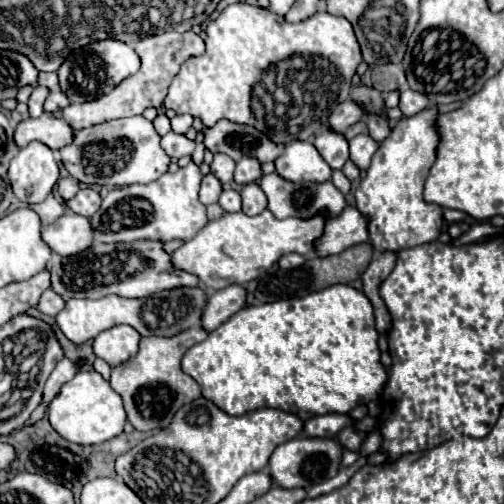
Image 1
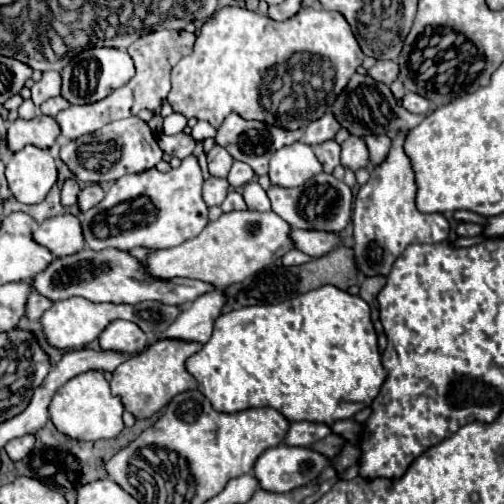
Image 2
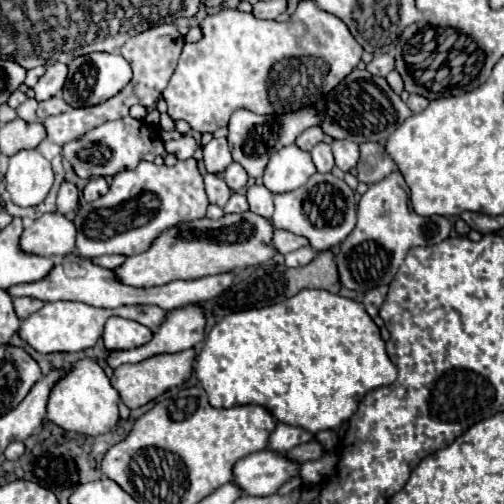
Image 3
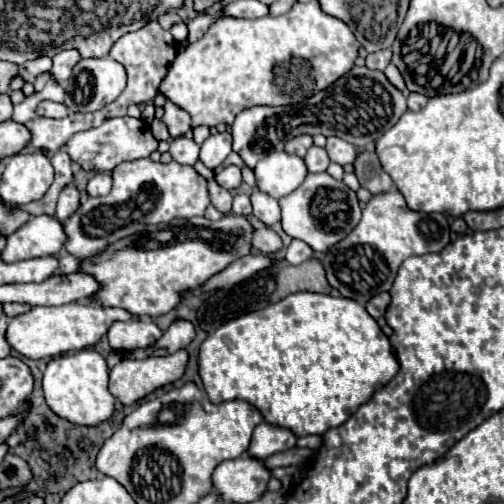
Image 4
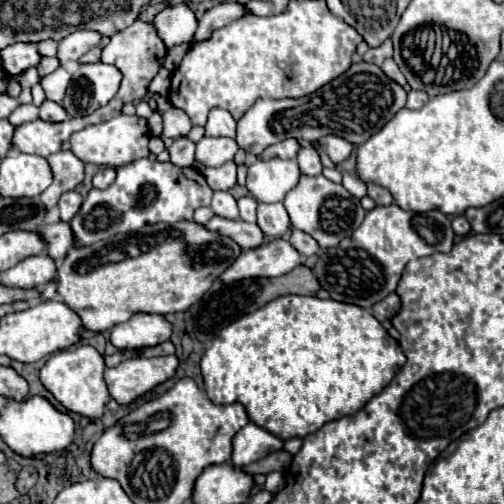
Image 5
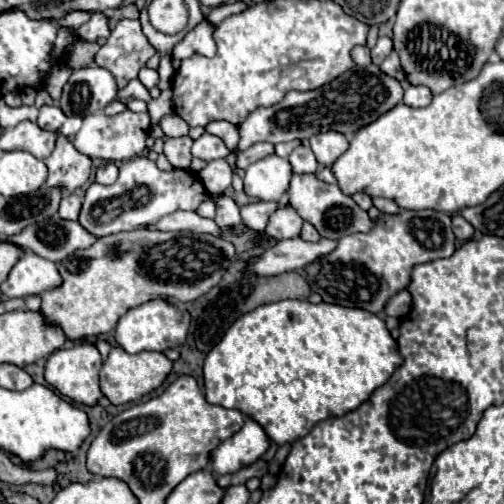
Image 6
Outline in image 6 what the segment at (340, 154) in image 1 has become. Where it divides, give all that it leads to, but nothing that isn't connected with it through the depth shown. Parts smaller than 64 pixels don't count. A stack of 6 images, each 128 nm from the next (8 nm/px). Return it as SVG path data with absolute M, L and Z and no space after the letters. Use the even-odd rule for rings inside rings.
M298 146L292 150L292 154L288 156L290 164L292 164L292 170L296 174L314 174L316 168L318 168L318 162L314 158L314 152L306 146Z

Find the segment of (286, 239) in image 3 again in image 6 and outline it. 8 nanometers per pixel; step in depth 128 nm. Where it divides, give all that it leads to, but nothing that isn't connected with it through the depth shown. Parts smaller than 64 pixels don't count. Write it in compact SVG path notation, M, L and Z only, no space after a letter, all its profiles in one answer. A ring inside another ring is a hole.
M174 212L160 218L156 224L148 224L144 228L160 228L160 230L190 230L190 232L206 232L206 234L220 234L220 228L214 220L202 218L196 212Z

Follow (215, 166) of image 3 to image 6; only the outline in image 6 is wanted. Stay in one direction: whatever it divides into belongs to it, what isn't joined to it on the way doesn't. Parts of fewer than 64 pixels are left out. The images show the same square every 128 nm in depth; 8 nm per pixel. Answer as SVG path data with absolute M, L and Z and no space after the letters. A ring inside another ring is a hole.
M204 132L198 140L194 140L194 146L192 146L192 156L202 158L206 162L216 160L216 158L226 158L228 154L230 152L228 152L226 144L218 136L208 134L208 132Z

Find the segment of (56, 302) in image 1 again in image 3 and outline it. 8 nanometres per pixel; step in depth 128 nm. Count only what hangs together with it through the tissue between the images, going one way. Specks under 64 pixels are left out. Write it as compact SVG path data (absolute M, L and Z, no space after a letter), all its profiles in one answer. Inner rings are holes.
M16 298L16 300L14 300L14 312L16 312L16 316L18 316L20 320L24 320L24 318L28 318L30 314L34 314L36 310L40 310L42 304L44 304L44 302L34 300L34 298Z

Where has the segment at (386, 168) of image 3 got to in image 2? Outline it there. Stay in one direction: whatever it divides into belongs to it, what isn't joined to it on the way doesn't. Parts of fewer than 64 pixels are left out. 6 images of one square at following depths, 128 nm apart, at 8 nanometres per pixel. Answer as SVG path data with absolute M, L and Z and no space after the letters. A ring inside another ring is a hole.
M386 134L382 136L368 136L366 140L366 146L368 146L368 154L370 154L370 166L380 166L386 156L388 156L388 150L390 150L390 138Z

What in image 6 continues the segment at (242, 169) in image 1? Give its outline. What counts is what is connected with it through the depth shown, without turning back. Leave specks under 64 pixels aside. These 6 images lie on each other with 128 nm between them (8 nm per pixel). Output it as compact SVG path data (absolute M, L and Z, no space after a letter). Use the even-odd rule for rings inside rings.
M224 158L208 162L200 170L200 182L204 184L204 188L208 192L224 192L230 186L230 182L232 182L232 168L230 168L230 164Z

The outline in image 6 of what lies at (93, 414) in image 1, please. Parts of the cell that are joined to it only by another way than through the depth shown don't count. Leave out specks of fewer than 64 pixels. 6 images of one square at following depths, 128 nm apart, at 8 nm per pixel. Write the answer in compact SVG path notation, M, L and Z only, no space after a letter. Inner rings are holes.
M80 344L74 348L60 348L52 352L46 360L46 372L44 378L50 386L54 386L60 394L68 396L70 400L78 404L88 404L94 406L98 398L102 396L100 386L98 386L98 372L102 366L102 356L94 344Z

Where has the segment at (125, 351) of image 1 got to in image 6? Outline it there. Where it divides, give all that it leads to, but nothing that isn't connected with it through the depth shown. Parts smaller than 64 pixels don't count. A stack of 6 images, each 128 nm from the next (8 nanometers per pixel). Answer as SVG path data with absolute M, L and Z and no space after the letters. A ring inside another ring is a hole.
M150 300L136 308L130 308L116 326L116 342L128 352L138 354L144 350L164 352L168 348L178 348L186 342L190 328L190 312L182 306L168 304L168 300Z

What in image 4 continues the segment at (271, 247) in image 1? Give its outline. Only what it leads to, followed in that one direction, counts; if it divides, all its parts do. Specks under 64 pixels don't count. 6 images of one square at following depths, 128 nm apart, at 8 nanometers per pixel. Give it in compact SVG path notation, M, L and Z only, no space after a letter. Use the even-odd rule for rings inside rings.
M226 214L218 222L212 222L204 216L190 218L190 220L172 220L170 224L150 224L144 228L144 232L138 232L136 236L128 236L124 240L118 240L116 244L108 244L100 256L88 256L80 260L78 272L90 274L98 284L100 290L88 296L92 304L98 306L116 306L130 312L134 318L156 318L162 314L168 314L182 302L182 294L192 292L200 288L208 278L222 272L228 264L234 260L250 254L250 234L252 226L244 216Z

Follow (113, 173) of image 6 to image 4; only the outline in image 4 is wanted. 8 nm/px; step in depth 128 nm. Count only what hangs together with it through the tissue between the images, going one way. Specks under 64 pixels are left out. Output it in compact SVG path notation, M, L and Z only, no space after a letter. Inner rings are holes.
M100 172L100 174L94 174L88 182L88 194L90 196L104 196L108 194L112 188L112 174L110 172Z

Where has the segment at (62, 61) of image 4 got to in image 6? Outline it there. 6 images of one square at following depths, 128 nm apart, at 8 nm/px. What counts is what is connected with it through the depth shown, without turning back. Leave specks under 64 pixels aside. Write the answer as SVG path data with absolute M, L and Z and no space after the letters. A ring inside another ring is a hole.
M96 12L84 26L74 30L74 34L86 42L96 42L98 38L108 38L110 36L108 20L110 20L110 16L106 12Z

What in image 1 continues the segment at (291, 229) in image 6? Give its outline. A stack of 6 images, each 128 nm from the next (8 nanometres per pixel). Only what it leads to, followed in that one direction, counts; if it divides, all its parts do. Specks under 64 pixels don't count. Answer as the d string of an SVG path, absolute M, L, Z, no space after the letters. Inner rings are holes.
M256 182L246 184L246 186L242 188L240 196L242 196L242 212L248 214L248 216L256 216L256 214L264 212L266 206L268 206L266 196L264 196L262 188L260 188Z

